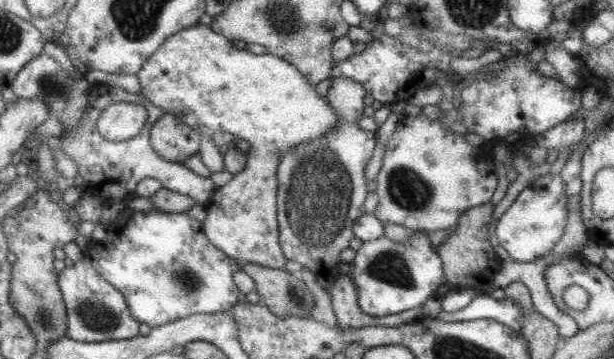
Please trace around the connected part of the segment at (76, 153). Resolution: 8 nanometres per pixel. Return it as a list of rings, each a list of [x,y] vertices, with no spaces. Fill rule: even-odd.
[[[90,82],[87,89],[87,108],[83,112],[83,118],[79,120],[79,124],[75,126],[75,130],[71,134],[61,139],[61,151],[66,155],[69,161],[74,161],[77,166],[77,174],[83,178],[82,188],[85,192],[91,193],[95,199],[105,203],[125,202],[134,194],[135,187],[145,177],[157,179],[162,187],[172,192],[180,193],[187,197],[191,197],[195,204],[206,205],[211,194],[216,190],[213,181],[208,177],[202,177],[192,173],[183,163],[175,163],[165,161],[159,157],[158,153],[150,145],[150,126],[157,121],[157,117],[161,117],[164,111],[152,106],[151,102],[141,93],[129,93],[125,89],[117,86],[108,86],[102,82]],[[125,102],[133,104],[141,104],[145,109],[150,109],[147,113],[148,119],[145,119],[143,127],[138,134],[131,139],[122,142],[110,142],[98,132],[96,123],[97,116],[100,111],[108,105]]]

